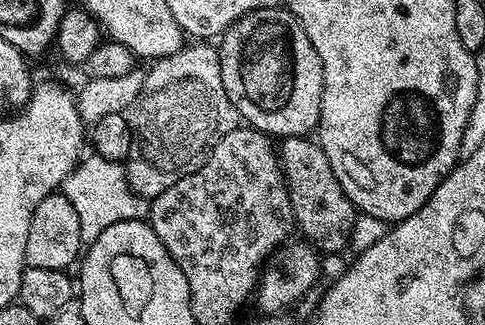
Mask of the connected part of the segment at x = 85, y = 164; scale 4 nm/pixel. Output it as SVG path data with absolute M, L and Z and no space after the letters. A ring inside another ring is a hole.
M93 153L87 154L79 162L74 172L62 182L60 191L61 194L68 197L68 201L71 201L73 209L76 210L84 237L93 239L109 224L128 219L143 220L149 214L149 202L135 195L131 190L125 166Z

